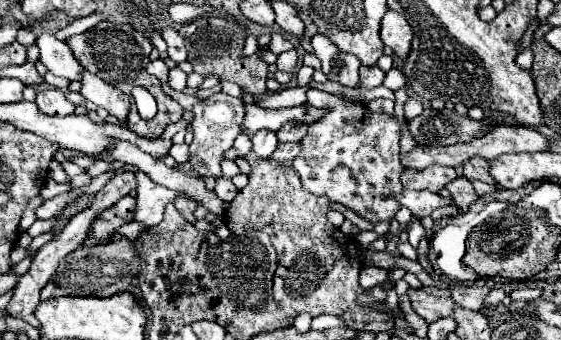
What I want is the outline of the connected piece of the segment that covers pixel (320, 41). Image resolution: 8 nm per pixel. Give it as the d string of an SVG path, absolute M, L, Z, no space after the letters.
M315 34L311 38L313 52L321 60L321 70L331 82L337 82L341 86L357 88L359 84L359 60L355 54L341 52L325 34Z

